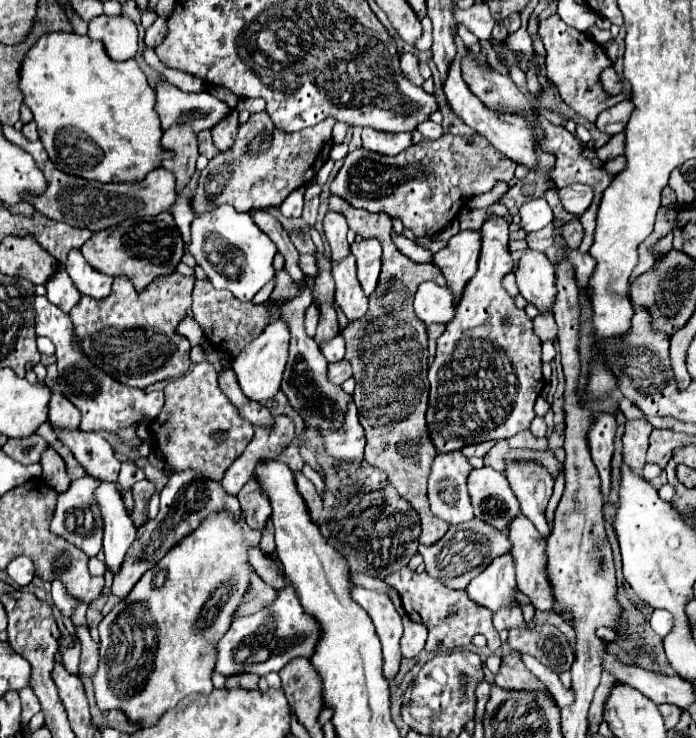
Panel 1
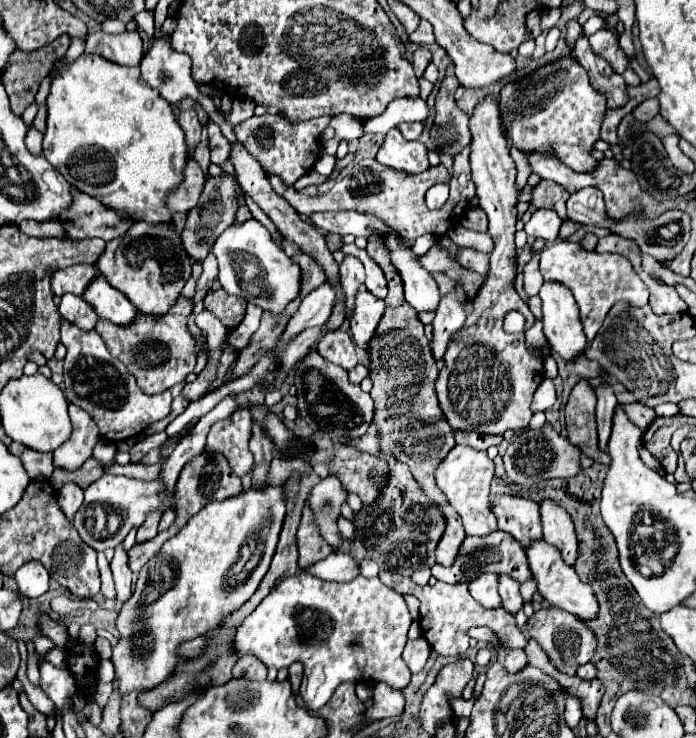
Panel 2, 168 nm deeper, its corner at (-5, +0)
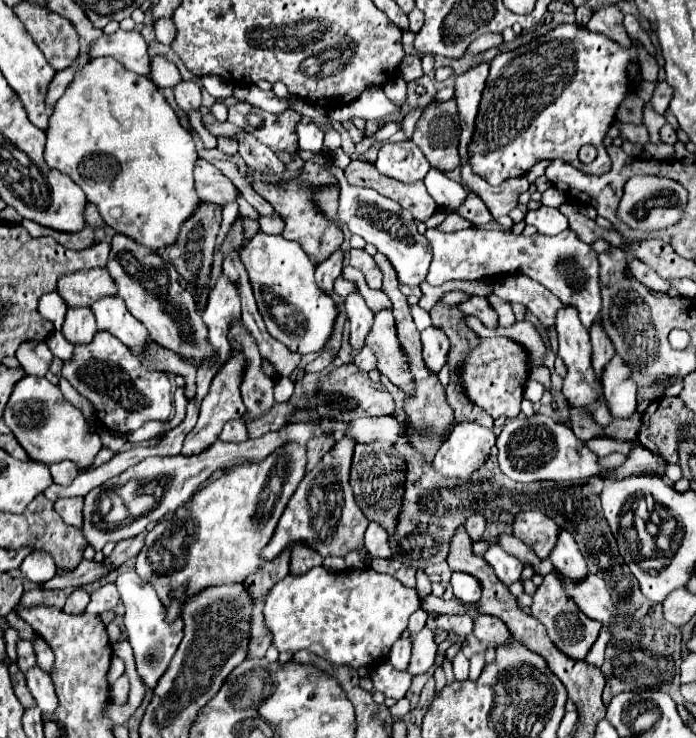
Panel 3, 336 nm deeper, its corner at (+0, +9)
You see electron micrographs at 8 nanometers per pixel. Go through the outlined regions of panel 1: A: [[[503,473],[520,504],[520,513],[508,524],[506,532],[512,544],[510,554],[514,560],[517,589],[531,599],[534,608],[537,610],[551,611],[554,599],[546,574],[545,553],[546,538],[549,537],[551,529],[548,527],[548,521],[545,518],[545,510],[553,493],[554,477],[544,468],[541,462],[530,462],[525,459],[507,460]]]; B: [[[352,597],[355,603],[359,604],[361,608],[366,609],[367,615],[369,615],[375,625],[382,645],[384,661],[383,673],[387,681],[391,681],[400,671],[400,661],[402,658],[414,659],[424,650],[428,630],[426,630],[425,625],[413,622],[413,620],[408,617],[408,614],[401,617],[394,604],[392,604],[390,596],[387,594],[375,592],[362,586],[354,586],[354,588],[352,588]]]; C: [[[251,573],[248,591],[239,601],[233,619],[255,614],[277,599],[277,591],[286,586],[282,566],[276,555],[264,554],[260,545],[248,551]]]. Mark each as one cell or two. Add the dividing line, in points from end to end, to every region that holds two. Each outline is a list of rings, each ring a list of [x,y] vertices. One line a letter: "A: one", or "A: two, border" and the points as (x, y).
A: two, border (520, 513), (533, 525), (545, 538)
B: two, border (402, 617), (403, 628), (399, 639), (399, 650), (402, 657)
C: two, border (251, 569), (263, 580), (276, 591)

